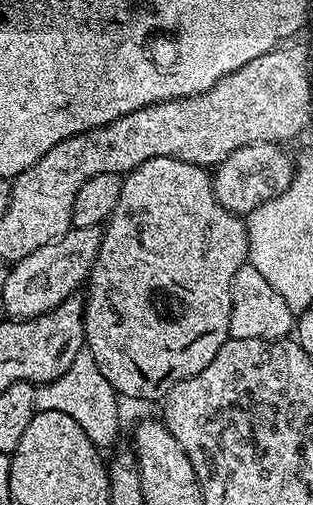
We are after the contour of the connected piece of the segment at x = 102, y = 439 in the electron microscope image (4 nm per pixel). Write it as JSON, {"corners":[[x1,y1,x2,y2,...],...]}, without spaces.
{"corners":[[83,349,63,375,37,388,34,405,38,411,55,411,72,417,72,421,76,421,76,425,93,438,95,447,105,449,118,439,118,402,118,392,108,377,100,373,100,365,96,365,92,353]]}

